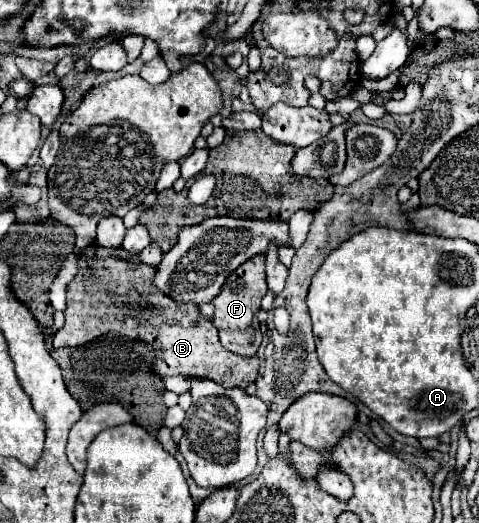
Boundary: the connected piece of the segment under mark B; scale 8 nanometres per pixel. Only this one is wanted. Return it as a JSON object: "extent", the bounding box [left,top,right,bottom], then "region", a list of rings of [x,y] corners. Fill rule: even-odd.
{"extent":[53,244,259,388],"region":[[[89,244],[87,248],[77,248],[77,274],[75,278],[67,284],[67,310],[65,310],[65,326],[53,334],[53,348],[65,348],[65,346],[81,346],[91,340],[95,340],[101,334],[107,332],[117,332],[121,336],[129,336],[135,340],[145,340],[149,342],[155,352],[157,360],[153,364],[153,370],[161,378],[169,376],[189,376],[189,378],[209,378],[215,380],[223,386],[241,386],[245,388],[247,384],[255,382],[259,374],[259,358],[257,356],[239,356],[229,350],[225,350],[219,342],[217,328],[213,326],[211,318],[201,316],[199,306],[195,302],[185,302],[177,304],[171,296],[163,294],[155,284],[153,276],[157,274],[155,266],[149,264],[131,264],[123,258],[113,256],[111,248],[101,248],[99,244]],[[143,302],[151,302],[153,310],[145,310]]]}

